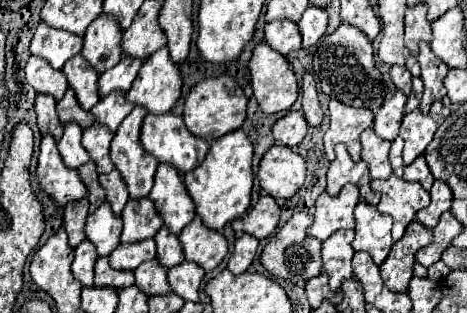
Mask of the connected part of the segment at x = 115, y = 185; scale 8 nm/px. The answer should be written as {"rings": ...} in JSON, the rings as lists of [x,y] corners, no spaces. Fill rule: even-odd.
{"rings":[[[111,170],[109,174],[101,174],[99,182],[107,190],[107,200],[111,204],[111,210],[119,216],[121,210],[125,208],[127,200],[129,200],[129,192],[127,192],[125,180],[121,178],[119,170]]]}

